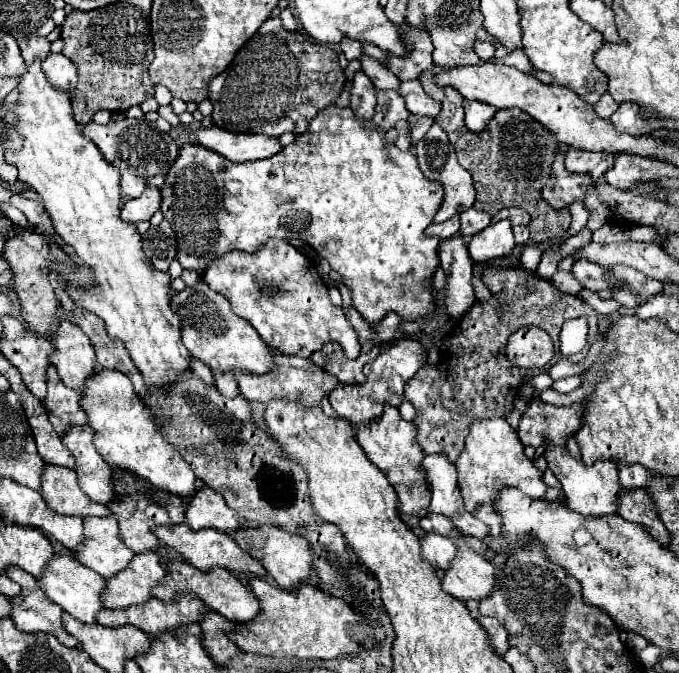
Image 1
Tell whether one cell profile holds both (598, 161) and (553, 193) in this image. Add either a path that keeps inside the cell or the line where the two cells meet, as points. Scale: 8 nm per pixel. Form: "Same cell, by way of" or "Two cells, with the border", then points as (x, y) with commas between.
Two cells, with the border (564, 153), (564, 163), (565, 166), (569, 169), (569, 172), (592, 176), (592, 179), (594, 179), (594, 181)

